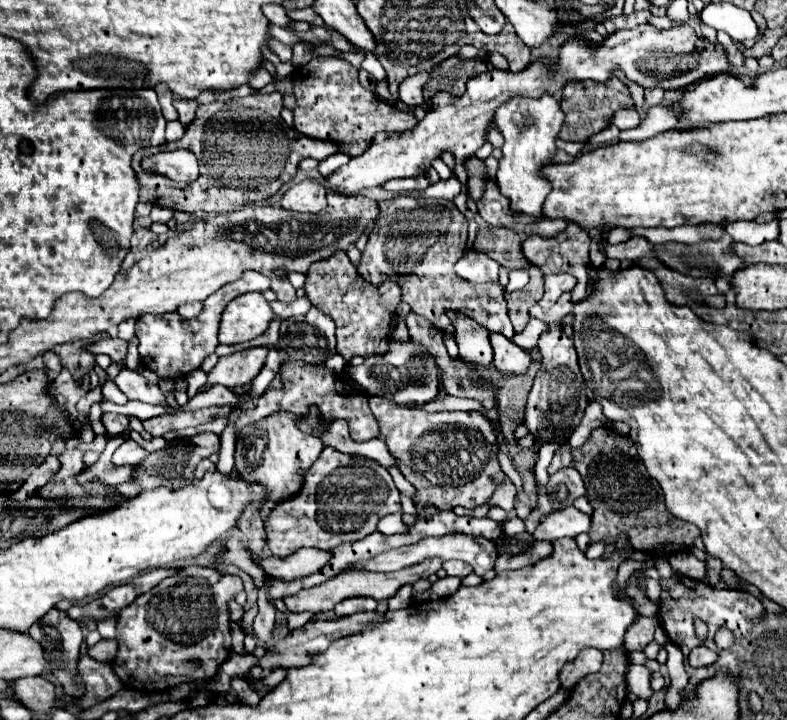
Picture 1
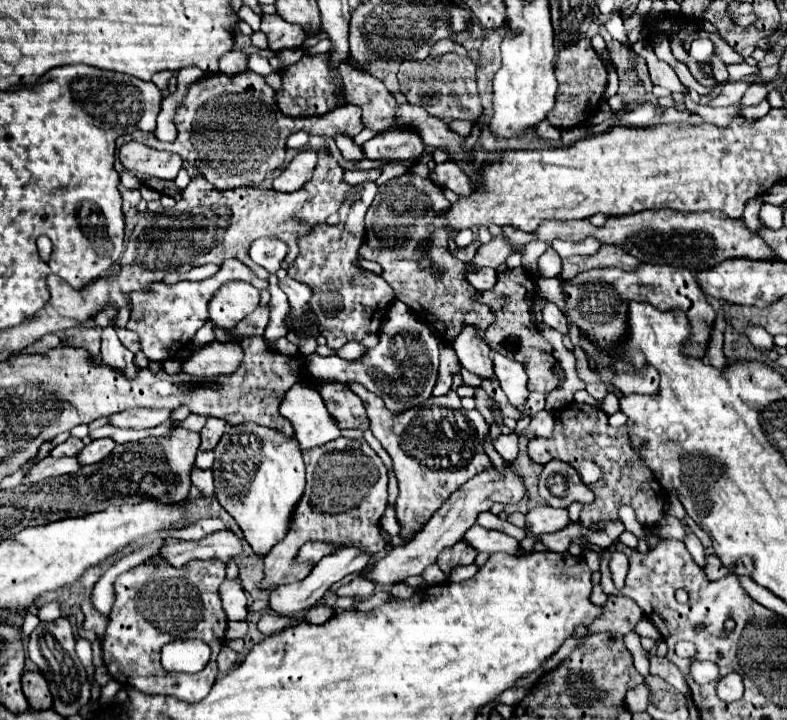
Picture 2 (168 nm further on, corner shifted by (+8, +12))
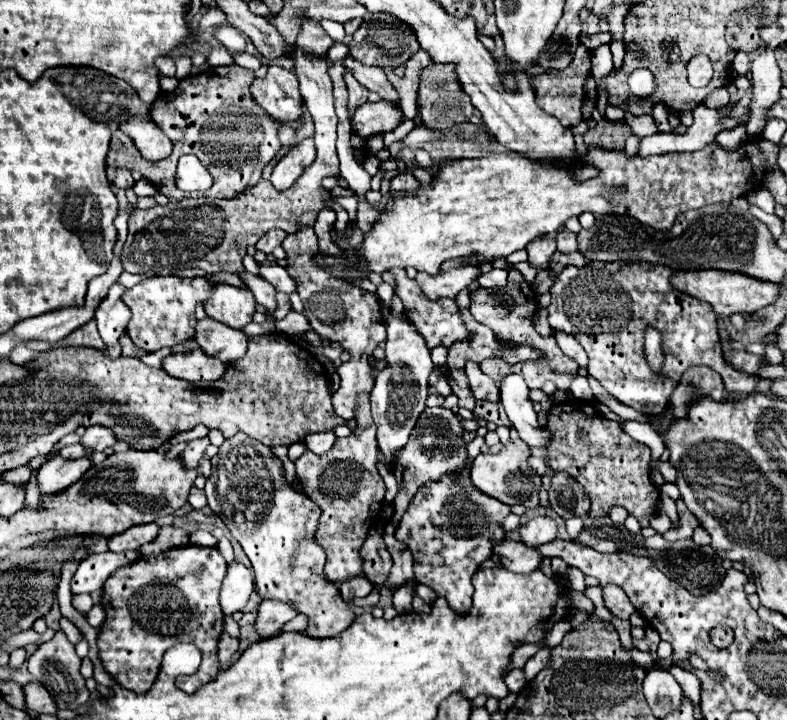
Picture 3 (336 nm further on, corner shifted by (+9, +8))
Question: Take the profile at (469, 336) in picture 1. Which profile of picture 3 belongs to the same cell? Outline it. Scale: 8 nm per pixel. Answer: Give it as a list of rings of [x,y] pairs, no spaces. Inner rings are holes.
[[[468,362],[464,366],[464,372],[470,380],[470,388],[472,388],[472,394],[480,400],[490,400],[490,402],[498,402],[500,398],[500,390],[496,384],[492,384],[492,378],[486,376],[480,366],[476,362]]]

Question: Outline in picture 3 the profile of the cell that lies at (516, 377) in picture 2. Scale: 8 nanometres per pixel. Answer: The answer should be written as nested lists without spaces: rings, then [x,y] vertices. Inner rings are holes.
[[[504,376],[500,386],[500,402],[506,408],[510,422],[518,430],[518,436],[530,446],[544,448],[550,436],[544,428],[538,426],[536,412],[528,392],[530,390],[520,376]]]

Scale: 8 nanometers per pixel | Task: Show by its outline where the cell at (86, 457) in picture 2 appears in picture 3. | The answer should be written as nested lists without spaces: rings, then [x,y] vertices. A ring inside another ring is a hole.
[[[56,456],[54,460],[46,462],[38,470],[38,486],[42,494],[54,494],[64,488],[68,488],[72,482],[76,482],[88,468],[90,458],[76,458],[76,460],[64,460],[62,456]]]

